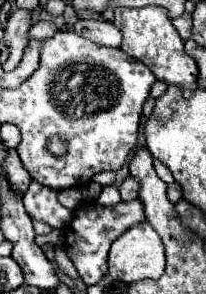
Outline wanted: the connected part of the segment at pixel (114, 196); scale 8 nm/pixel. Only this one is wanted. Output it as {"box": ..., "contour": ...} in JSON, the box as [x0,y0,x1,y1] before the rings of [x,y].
{"box":[97,185,121,207],"contour":[[[111,185],[111,187],[105,187],[105,189],[101,191],[101,195],[99,195],[97,203],[99,203],[101,207],[113,207],[113,205],[121,203],[121,197],[119,197],[119,191],[117,191],[117,187],[115,187],[115,185]]]}

